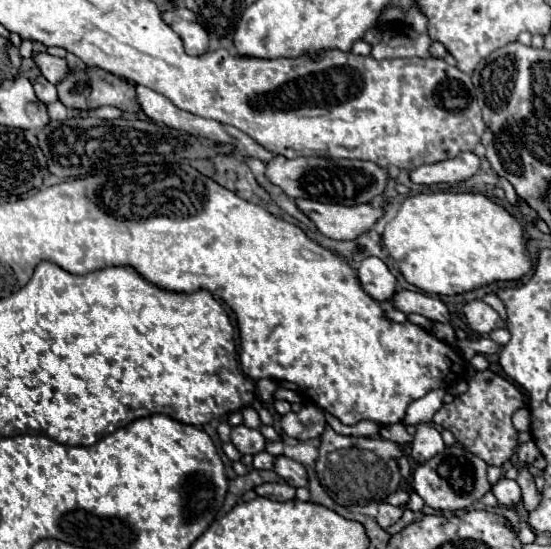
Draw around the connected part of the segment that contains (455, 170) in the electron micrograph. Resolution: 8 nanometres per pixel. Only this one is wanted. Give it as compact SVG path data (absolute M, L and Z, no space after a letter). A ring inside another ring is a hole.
M471 151L459 153L453 159L445 159L433 165L421 165L415 171L411 171L413 183L433 185L433 183L453 183L473 177L479 171L479 157Z

